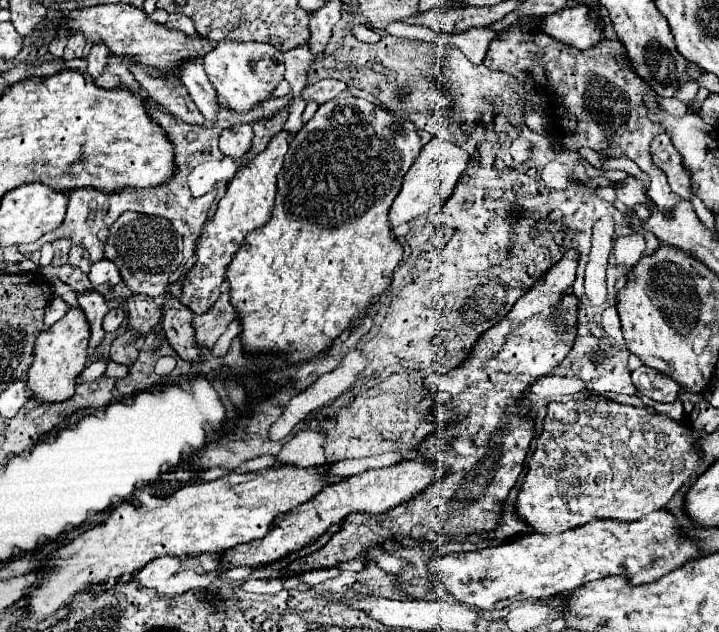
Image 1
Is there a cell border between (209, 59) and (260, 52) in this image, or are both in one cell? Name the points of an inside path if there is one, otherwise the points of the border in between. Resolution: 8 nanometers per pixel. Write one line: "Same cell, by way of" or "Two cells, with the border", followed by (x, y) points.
Same cell, by way of (241, 58)

